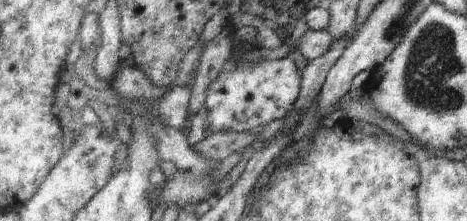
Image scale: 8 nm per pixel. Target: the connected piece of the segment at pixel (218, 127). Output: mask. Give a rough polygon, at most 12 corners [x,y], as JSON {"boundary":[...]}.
{"boundary":[[289,57],[229,58],[205,92],[207,136],[285,119],[302,92]]}

